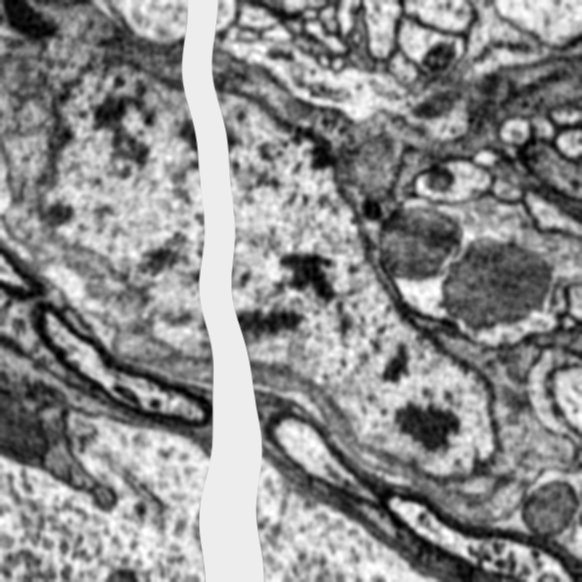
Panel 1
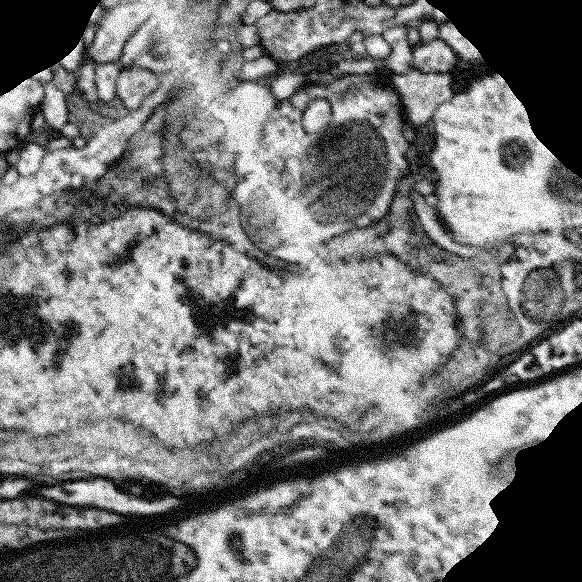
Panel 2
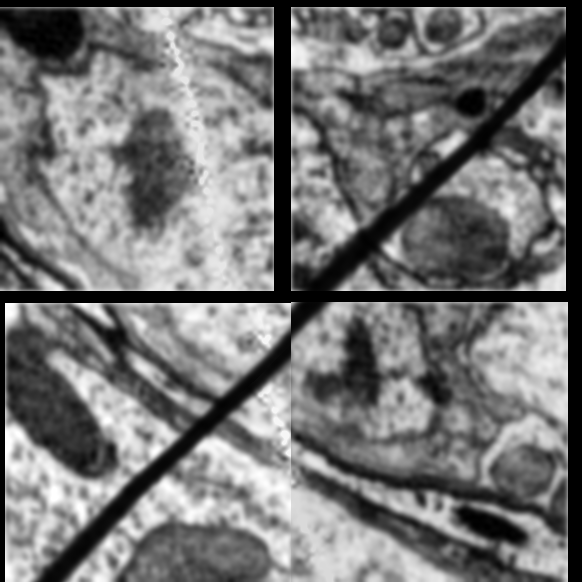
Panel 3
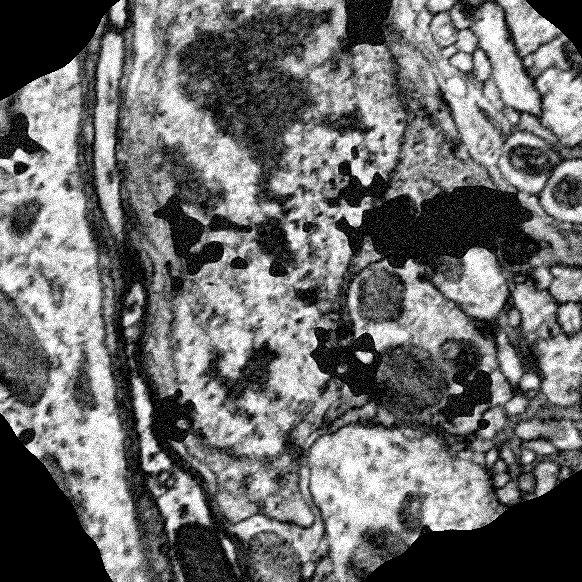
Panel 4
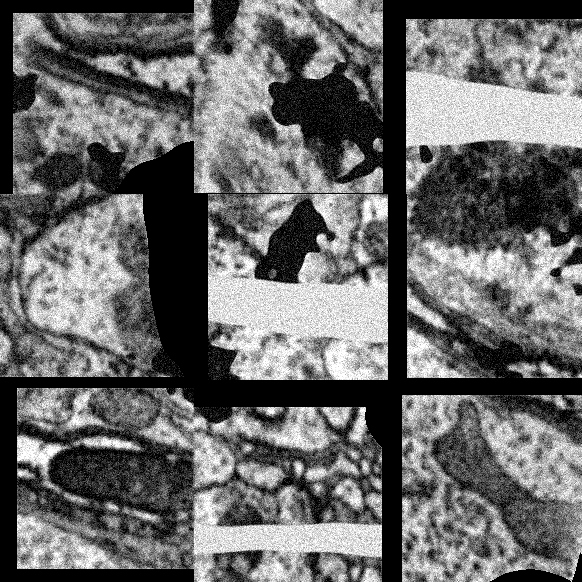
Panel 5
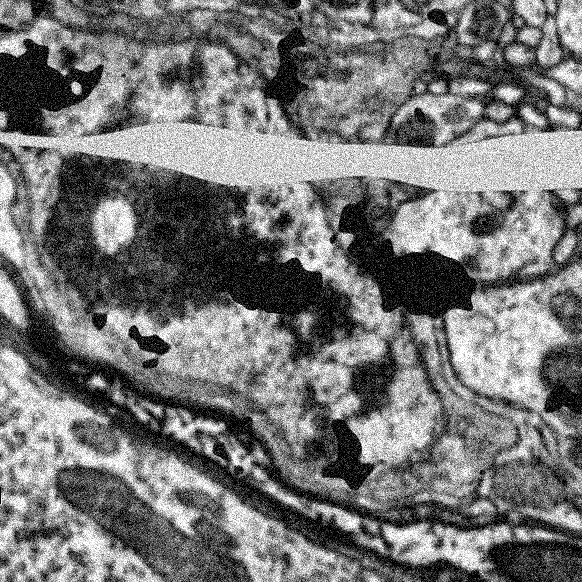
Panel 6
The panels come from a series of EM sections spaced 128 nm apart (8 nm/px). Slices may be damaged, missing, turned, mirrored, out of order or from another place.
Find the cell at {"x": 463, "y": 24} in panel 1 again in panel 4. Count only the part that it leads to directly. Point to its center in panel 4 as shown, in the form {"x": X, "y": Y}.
{"x": 516, "y": 89}

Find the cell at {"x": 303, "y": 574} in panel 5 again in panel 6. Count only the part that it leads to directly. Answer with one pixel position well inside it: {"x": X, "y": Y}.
{"x": 456, "y": 232}

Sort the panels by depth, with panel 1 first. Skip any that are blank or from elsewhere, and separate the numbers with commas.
1, 2, 3, 4, 5, 6

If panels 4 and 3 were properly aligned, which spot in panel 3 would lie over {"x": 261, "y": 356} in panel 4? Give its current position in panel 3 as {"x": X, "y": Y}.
{"x": 347, "y": 333}

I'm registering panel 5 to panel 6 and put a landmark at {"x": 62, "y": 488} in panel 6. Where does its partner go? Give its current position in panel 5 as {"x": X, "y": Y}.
{"x": 421, "y": 453}

